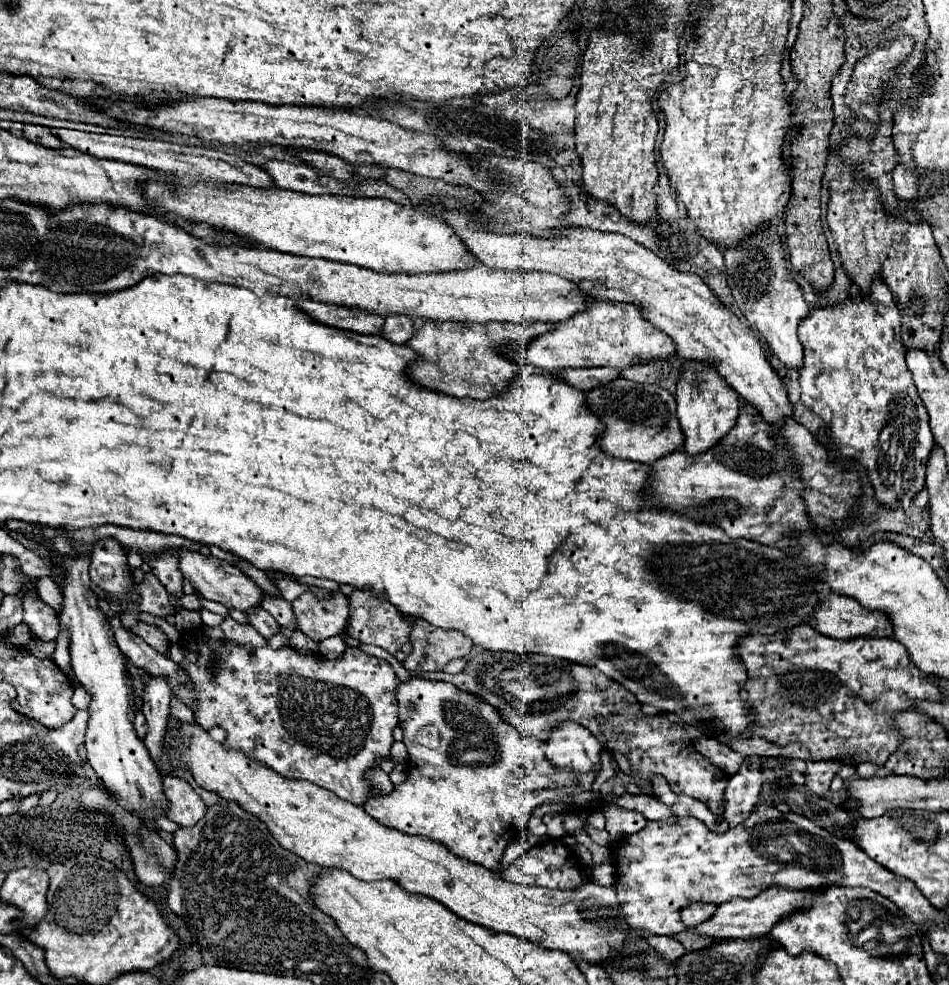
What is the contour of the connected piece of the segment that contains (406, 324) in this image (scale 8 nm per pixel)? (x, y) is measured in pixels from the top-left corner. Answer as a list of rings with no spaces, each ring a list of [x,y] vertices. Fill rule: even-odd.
[[[390,315],[386,317],[382,337],[392,343],[406,343],[414,335],[414,321],[406,315]]]

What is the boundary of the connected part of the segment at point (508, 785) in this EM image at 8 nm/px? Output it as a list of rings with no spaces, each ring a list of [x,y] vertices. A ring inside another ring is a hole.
[[[412,677],[404,683],[400,681],[398,691],[396,691],[396,701],[398,701],[400,727],[404,731],[402,741],[410,755],[410,773],[408,773],[408,779],[402,785],[396,785],[390,795],[368,799],[364,803],[366,813],[384,827],[402,831],[406,835],[428,837],[436,843],[442,843],[456,857],[472,861],[496,873],[500,869],[504,850],[511,841],[509,837],[514,836],[512,825],[520,829],[528,827],[532,811],[542,803],[556,801],[568,807],[586,807],[586,805],[592,807],[602,801],[610,801],[624,809],[640,811],[648,821],[678,821],[674,811],[652,795],[628,795],[626,793],[620,799],[616,795],[602,797],[600,793],[594,793],[594,791],[580,791],[576,773],[568,769],[558,769],[548,763],[548,759],[544,757],[546,745],[542,741],[524,737],[518,729],[506,723],[500,717],[500,713],[496,713],[496,709],[492,709],[488,703],[480,701],[472,693],[460,691],[452,683]],[[428,725],[432,725],[438,733],[438,745],[432,749],[422,739],[424,727]]]

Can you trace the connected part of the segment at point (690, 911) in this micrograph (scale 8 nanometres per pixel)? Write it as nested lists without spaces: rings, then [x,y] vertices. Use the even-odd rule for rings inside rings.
[[[690,903],[688,907],[682,909],[682,921],[688,927],[696,927],[702,921],[708,921],[714,915],[714,909],[718,909],[712,903]]]

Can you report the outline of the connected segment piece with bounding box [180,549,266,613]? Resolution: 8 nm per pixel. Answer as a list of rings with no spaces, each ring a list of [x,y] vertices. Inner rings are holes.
[[[180,549],[180,569],[184,573],[184,577],[192,583],[192,587],[204,597],[204,599],[210,599],[210,601],[216,601],[216,603],[222,603],[226,609],[238,609],[238,611],[250,611],[250,609],[256,609],[260,607],[260,601],[264,595],[264,591],[252,581],[248,579],[238,567],[234,565],[228,565],[226,561],[222,559],[216,559],[216,557],[204,557],[200,553],[194,553],[194,551],[186,551],[186,549]]]

